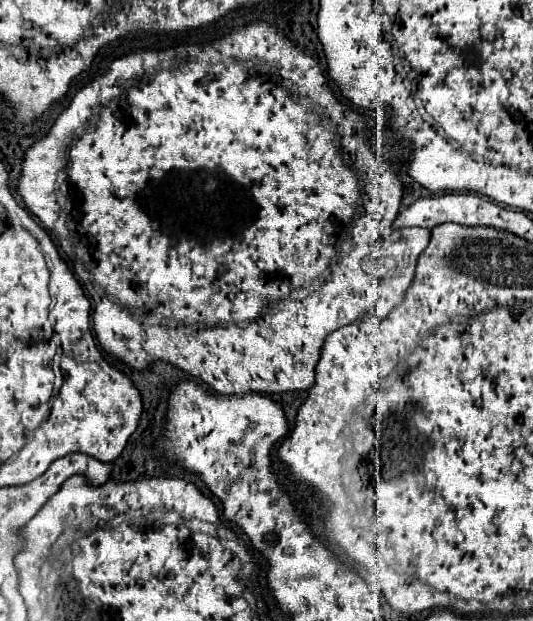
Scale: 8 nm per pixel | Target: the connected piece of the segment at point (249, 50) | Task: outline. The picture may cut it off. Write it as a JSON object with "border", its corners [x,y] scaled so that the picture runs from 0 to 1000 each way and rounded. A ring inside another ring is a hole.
{"border":[[[493,34],[471,37],[467,43],[437,50],[422,63],[407,66],[403,79],[411,82],[418,95],[445,95],[452,101],[422,98],[411,105],[392,105],[392,101],[373,101],[366,95],[351,95],[351,98],[336,98],[332,105],[321,105],[321,101],[306,105],[306,82],[283,77],[255,79],[235,92],[216,95],[205,105],[205,114],[197,121],[174,127],[152,147],[144,147],[144,153],[133,159],[133,169],[111,185],[111,192],[103,195],[88,221],[81,221],[73,230],[51,240],[39,288],[36,288],[36,311],[47,330],[54,333],[54,340],[96,372],[98,380],[105,382],[107,377],[113,399],[139,427],[139,441],[150,454],[154,449],[161,470],[167,469],[167,475],[178,481],[174,530],[178,536],[186,533],[182,543],[189,549],[189,559],[201,568],[208,565],[208,572],[216,572],[220,578],[227,578],[231,585],[253,594],[280,591],[291,578],[306,578],[343,594],[347,601],[377,610],[400,630],[415,636],[531,633],[531,630],[580,626],[591,617],[591,591],[598,581],[606,546],[621,533],[677,517],[692,504],[692,498],[704,498],[711,488],[722,491],[722,507],[734,504],[749,488],[756,488],[760,469],[767,465],[779,446],[782,417],[801,398],[809,375],[786,366],[737,372],[734,362],[745,349],[752,314],[756,314],[756,301],[752,301],[749,285],[741,282],[741,269],[726,259],[713,261],[709,256],[717,253],[717,248],[700,245],[690,227],[681,227],[690,225],[681,213],[696,211],[694,201],[700,198],[692,196],[690,188],[666,182],[659,171],[636,167],[642,164],[614,140],[614,127],[606,124],[606,114],[598,111],[587,92],[568,85],[561,76],[553,76],[553,69],[542,66],[520,43]],[[644,369],[651,372],[662,369],[659,372],[662,401],[655,404],[655,411],[640,417],[640,391],[647,391]]]}

